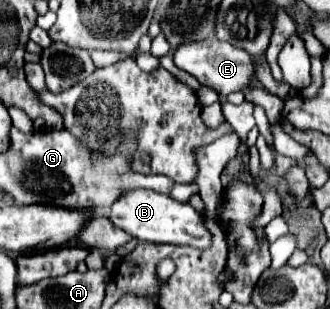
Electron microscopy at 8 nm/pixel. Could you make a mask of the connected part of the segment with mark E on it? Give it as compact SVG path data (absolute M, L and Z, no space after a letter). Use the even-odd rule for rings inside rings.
M216 38L180 44L172 52L172 60L180 70L194 76L202 86L214 88L222 98L226 98L232 92L244 90L254 82L254 62L252 62L250 54L240 50L240 48L234 48L228 42L220 42Z

